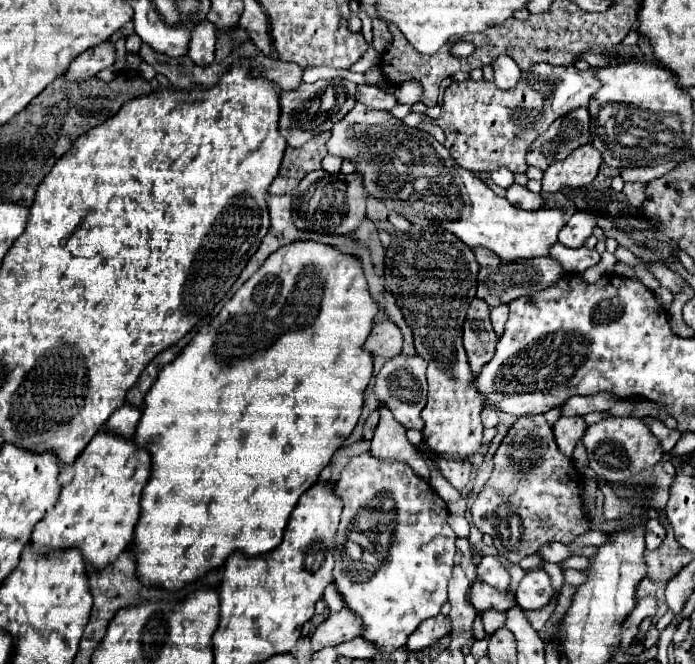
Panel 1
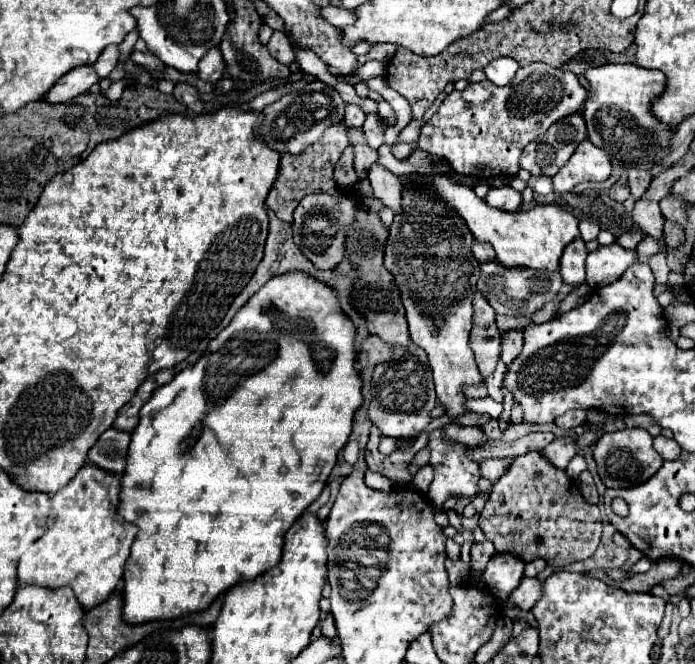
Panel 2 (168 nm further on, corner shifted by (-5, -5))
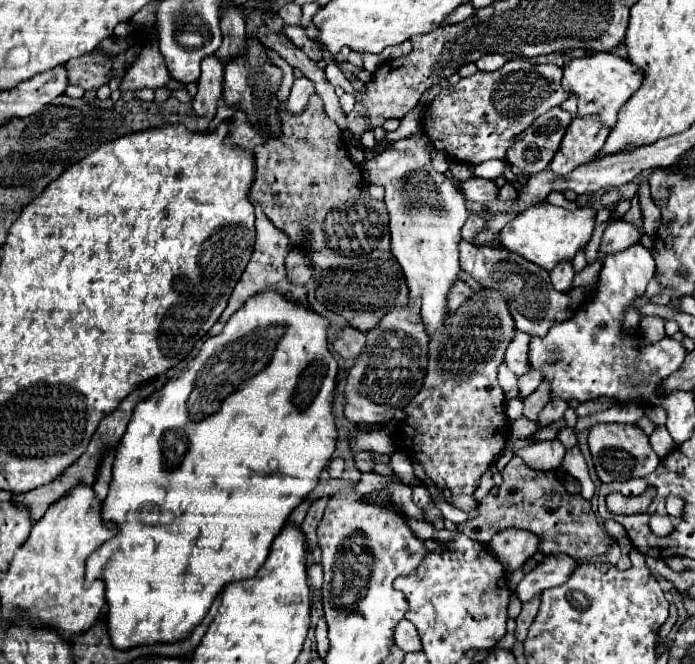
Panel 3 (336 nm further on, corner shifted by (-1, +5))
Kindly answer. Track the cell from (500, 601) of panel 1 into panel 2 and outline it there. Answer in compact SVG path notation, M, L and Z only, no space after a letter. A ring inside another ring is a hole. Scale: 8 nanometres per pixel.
M524 577L520 587L516 587L510 595L510 599L522 609L522 611L530 611L534 607L534 603L542 597L542 583L538 579L528 579Z

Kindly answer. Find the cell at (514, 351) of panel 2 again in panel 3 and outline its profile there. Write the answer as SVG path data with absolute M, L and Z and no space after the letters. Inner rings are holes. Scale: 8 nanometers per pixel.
M520 329L514 331L514 337L504 353L504 363L510 371L514 371L516 375L524 375L526 369L526 351L528 351L528 343L530 343L530 335L522 333Z

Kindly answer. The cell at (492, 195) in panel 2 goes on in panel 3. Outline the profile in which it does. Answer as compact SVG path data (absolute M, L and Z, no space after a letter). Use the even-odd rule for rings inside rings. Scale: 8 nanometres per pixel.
M472 177L462 183L462 193L470 201L494 201L498 199L498 185L492 179L480 179Z

